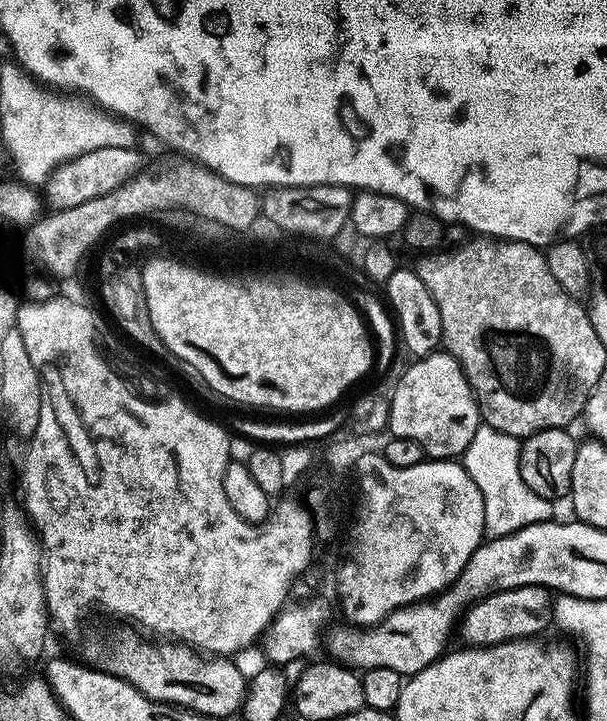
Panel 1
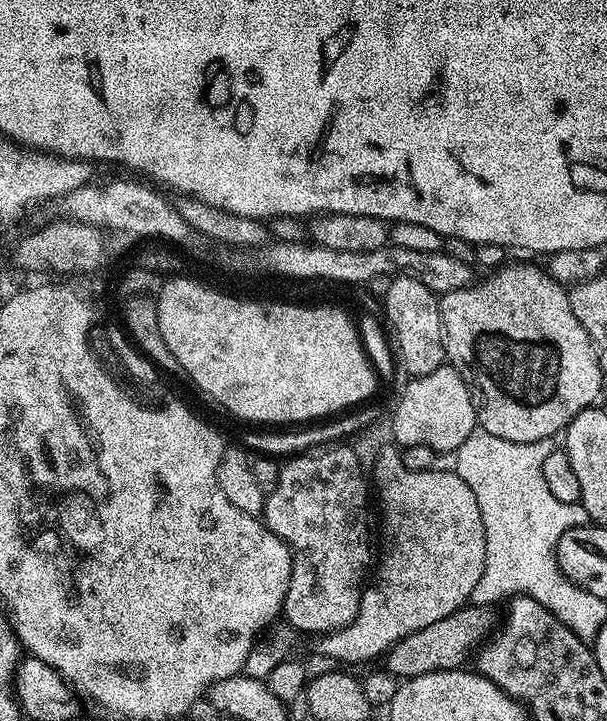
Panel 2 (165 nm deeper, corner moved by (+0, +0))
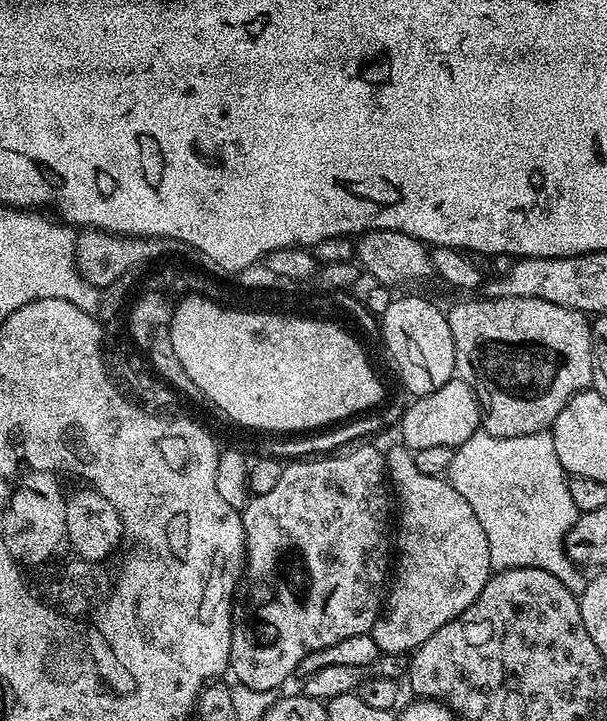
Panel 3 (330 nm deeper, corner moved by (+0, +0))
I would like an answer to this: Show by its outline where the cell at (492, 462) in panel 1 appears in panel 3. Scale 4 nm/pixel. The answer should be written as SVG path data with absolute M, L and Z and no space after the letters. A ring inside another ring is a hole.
M477 430L453 451L446 479L454 486L454 490L458 490L458 494L462 494L462 498L466 498L466 502L470 502L470 510L474 510L478 522L482 522L482 530L486 530L486 542L490 542L490 566L493 570L546 570L546 574L554 574L554 578L558 578L558 582L565 584L571 592L581 592L586 583L585 573L573 564L564 548L564 539L574 526L578 513L574 506L574 498L570 498L568 476L562 462L558 462L554 454L554 438L551 431L518 438L498 438L489 432Z

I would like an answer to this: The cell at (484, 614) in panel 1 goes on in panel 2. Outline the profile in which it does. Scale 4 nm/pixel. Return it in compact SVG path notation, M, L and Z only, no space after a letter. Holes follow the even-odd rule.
M465 606L446 618L438 618L438 622L430 622L430 626L422 626L422 630L414 630L406 634L386 653L386 670L391 676L401 681L413 680L415 676L431 672L450 672L460 670L469 663L470 657L480 645L492 635L496 616L488 606ZM493 623L493 624L492 624ZM469 655L469 656L468 656Z

